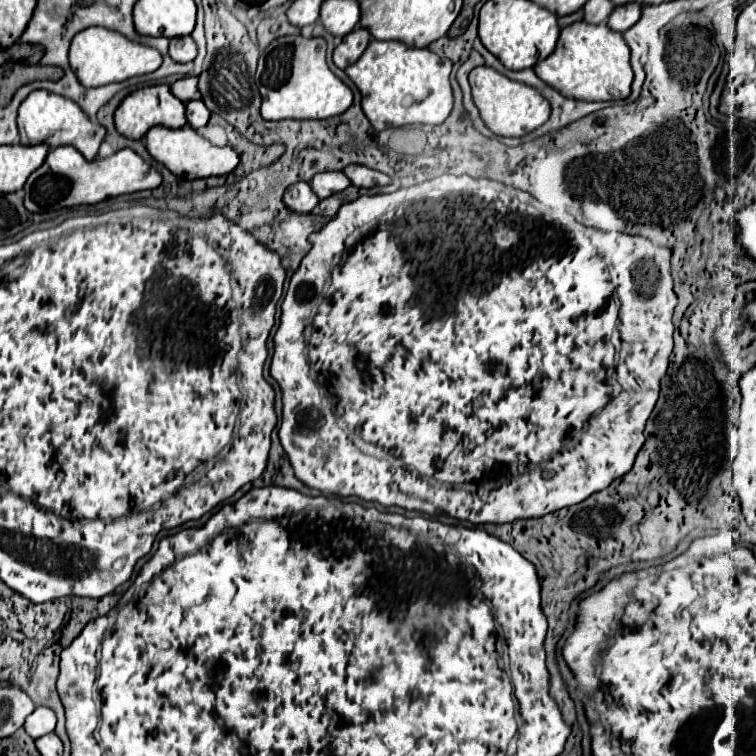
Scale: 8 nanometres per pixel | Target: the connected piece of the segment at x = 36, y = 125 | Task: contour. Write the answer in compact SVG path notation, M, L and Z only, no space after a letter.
M35 90L21 102L17 126L19 126L19 138L23 146L47 144L49 148L55 148L55 146L69 144L77 148L87 160L93 160L97 156L99 144L105 138L105 128L101 124L93 124L83 114L83 110L77 104L73 104L73 100L45 90Z

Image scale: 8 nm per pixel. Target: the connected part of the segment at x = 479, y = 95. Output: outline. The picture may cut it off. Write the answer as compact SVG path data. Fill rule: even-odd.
M489 66L473 68L473 72L469 74L469 84L471 84L473 102L481 114L481 120L493 134L525 136L525 134L533 132L535 128L539 128L541 124L545 124L549 118L549 112L551 112L549 102L539 92L535 92L527 84L509 80L507 76L499 74L497 70L493 70Z

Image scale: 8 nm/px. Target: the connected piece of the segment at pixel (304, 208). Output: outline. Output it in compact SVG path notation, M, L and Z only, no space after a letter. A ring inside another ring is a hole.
M307 182L291 184L283 196L283 204L297 214L309 214L317 206L317 202L319 202L319 198L313 194L313 190Z

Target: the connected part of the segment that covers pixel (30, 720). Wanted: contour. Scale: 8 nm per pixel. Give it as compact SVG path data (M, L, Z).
M39 706L39 708L35 708L35 710L27 716L23 728L25 728L25 732L27 732L31 738L41 738L41 736L45 736L45 734L49 734L49 732L55 730L55 722L57 722L55 712L53 712L51 708Z

